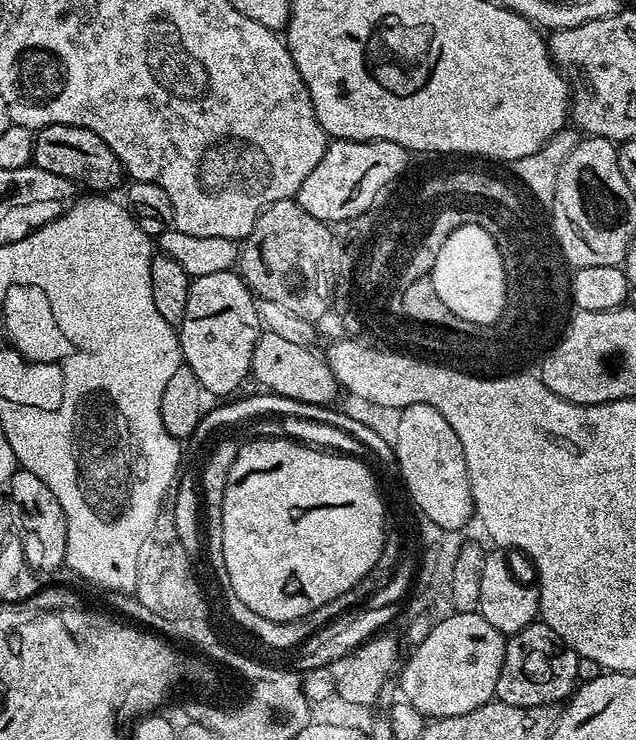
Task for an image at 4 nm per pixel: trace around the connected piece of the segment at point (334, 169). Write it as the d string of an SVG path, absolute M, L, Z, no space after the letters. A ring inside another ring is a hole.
M333 139L322 154L322 162L306 174L306 182L296 191L295 199L314 218L325 222L346 221L367 213L376 195L387 184L409 171L410 153L389 140Z

